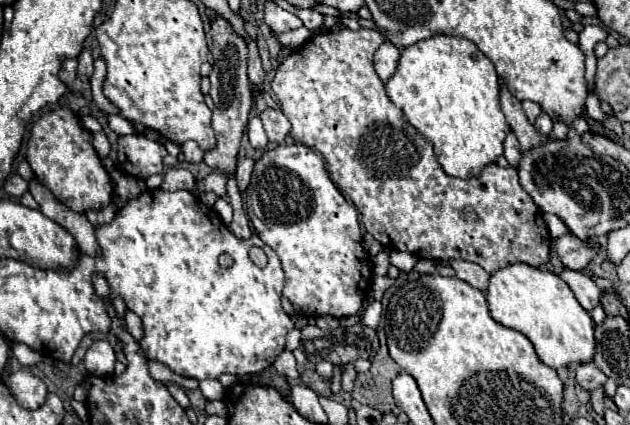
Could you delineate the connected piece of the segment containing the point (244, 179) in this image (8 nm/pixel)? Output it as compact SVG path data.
M241 157L237 163L237 171L235 171L235 179L237 179L237 187L241 193L245 193L245 189L249 187L249 179L253 173L253 159Z

